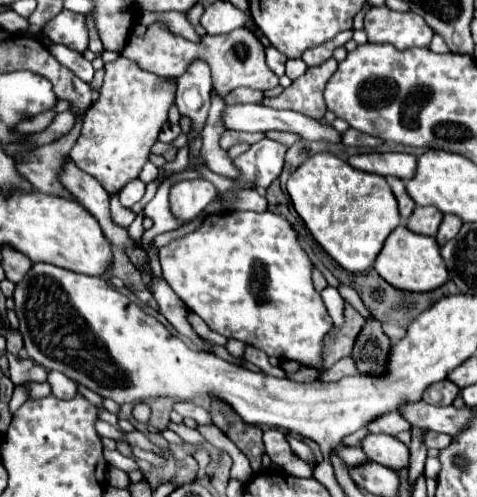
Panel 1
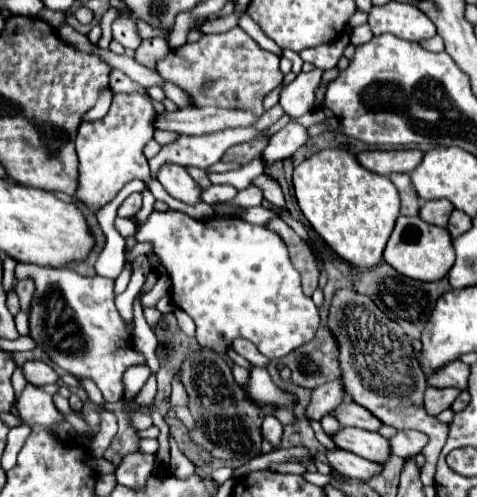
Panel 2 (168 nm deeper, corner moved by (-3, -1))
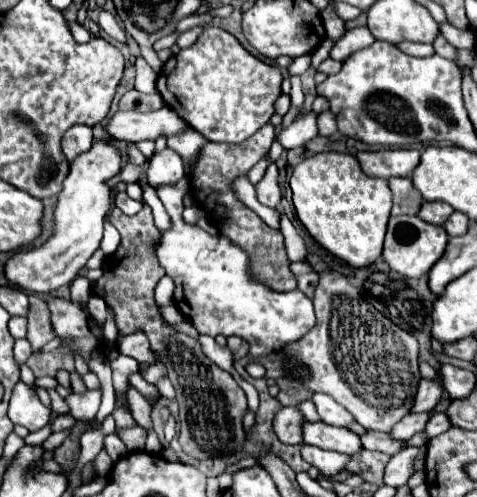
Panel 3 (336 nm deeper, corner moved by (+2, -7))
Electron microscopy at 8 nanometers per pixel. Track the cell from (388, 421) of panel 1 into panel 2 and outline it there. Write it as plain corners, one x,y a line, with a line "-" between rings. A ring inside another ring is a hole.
343,402
343,406
337,406
333,410
333,416
339,420
341,426
353,426
353,428
373,430
373,432
379,432
379,428
383,426
383,422
377,416
373,416
369,410
353,402

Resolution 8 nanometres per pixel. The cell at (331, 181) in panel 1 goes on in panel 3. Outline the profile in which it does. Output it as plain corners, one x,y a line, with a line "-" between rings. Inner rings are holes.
322,152
304,158
290,176
292,202
308,234
352,268
364,268
380,258
392,192
384,178
366,176
352,154

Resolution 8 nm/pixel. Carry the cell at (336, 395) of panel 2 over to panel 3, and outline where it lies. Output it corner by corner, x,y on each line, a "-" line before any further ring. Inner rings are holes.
282,408
272,420
272,430
282,444
296,446
302,444
302,432
298,432
298,424
302,424
302,420
304,416
296,408

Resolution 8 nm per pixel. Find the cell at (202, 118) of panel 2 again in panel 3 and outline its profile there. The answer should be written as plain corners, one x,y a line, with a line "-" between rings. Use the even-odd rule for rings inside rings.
168,106
144,114
132,110
130,112
118,110
106,122
106,132
116,140
126,142
156,140
162,134
172,136
174,132
182,132
182,128
188,128
186,122
178,114
174,114
174,110
170,110

